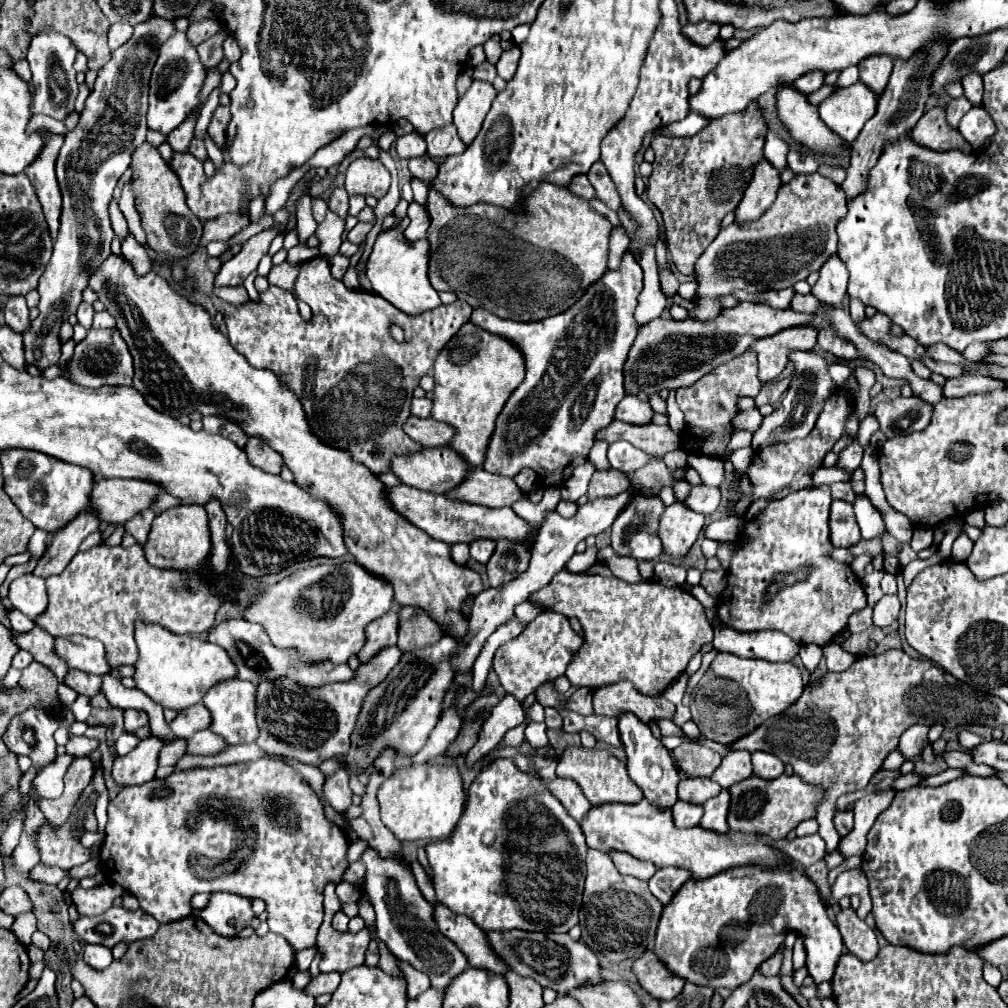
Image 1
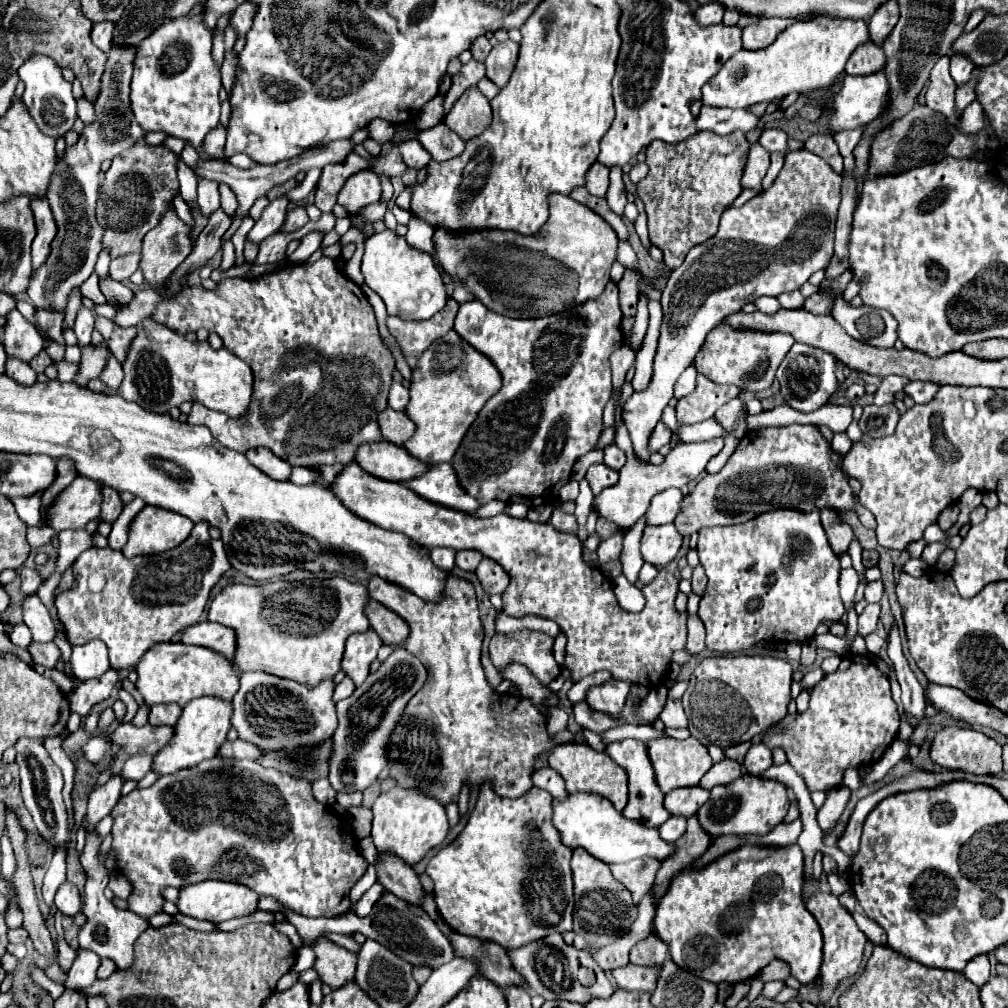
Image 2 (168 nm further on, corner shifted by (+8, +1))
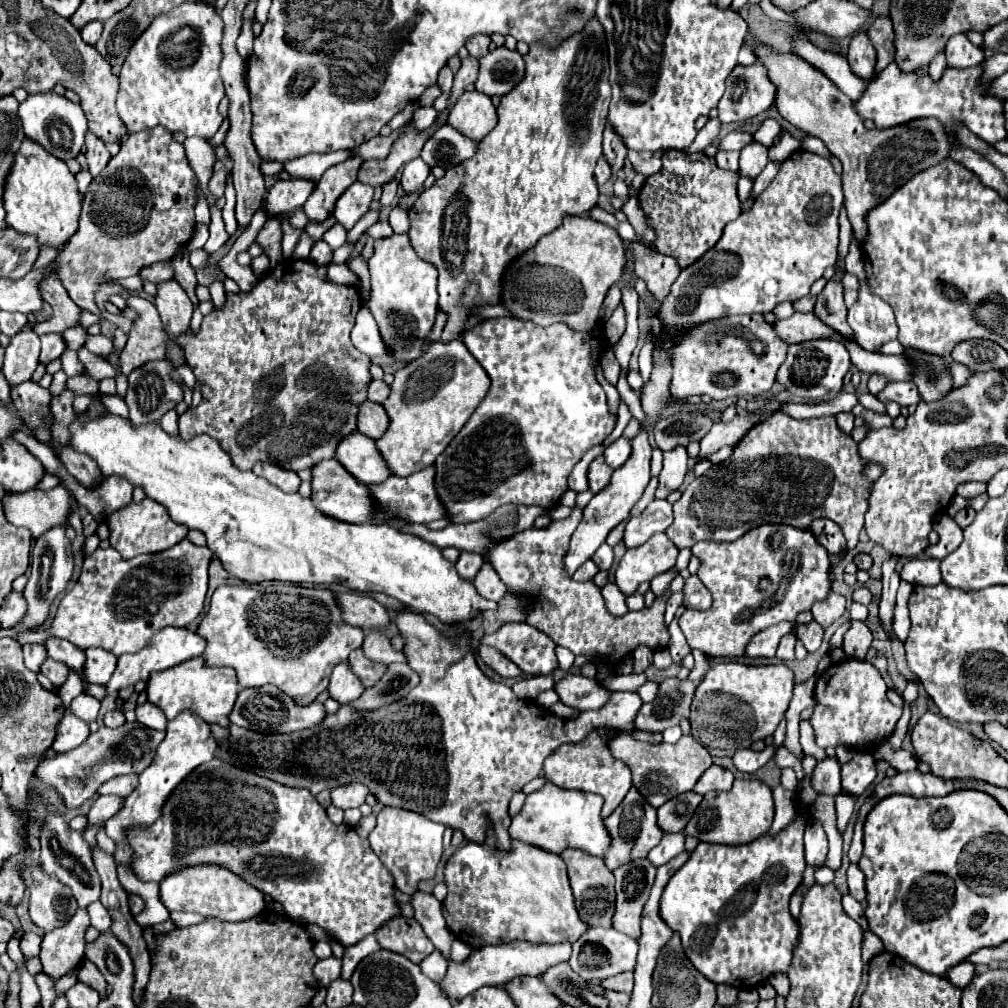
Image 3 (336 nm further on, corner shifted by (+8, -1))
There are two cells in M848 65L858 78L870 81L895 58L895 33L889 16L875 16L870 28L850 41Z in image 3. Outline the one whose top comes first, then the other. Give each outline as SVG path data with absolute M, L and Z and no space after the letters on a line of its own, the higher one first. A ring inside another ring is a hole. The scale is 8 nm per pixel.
M875 16L866 31L877 53L875 73L886 68L895 58L895 33L889 16Z
M857 32L850 41L848 65L858 78L870 81L875 75L877 53L865 32Z

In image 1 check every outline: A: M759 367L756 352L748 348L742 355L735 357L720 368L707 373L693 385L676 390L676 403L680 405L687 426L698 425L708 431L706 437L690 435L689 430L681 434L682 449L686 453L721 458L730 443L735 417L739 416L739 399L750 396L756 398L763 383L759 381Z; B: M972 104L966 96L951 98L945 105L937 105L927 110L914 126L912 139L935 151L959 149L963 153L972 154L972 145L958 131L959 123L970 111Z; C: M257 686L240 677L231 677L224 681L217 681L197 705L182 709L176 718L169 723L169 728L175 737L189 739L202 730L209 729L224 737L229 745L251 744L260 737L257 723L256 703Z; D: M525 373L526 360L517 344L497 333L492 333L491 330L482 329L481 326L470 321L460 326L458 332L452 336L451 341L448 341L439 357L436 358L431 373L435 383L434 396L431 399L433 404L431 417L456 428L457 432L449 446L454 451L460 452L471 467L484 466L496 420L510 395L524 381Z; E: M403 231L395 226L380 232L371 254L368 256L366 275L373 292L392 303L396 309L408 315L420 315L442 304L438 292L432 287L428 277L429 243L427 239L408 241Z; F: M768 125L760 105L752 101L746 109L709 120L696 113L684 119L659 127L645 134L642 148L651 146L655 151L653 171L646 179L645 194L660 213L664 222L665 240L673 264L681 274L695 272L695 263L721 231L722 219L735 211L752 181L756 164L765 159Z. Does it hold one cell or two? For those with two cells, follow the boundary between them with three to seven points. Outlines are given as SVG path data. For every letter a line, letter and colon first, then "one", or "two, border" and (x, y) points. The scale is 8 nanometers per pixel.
A: one
B: two, border (944, 105), (945, 120), (957, 128)
C: two, border (202, 702), (210, 714), (211, 729)
D: one
E: one
F: two, border (709, 120), (698, 132), (690, 136), (658, 135), (650, 143), (651, 145)

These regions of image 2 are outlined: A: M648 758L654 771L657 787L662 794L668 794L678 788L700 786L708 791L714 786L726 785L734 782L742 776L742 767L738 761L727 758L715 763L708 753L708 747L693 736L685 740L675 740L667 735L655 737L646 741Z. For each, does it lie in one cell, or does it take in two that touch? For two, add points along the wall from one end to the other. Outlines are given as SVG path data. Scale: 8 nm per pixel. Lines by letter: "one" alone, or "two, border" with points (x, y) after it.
A: two, border (715, 763), (699, 780), (699, 785)

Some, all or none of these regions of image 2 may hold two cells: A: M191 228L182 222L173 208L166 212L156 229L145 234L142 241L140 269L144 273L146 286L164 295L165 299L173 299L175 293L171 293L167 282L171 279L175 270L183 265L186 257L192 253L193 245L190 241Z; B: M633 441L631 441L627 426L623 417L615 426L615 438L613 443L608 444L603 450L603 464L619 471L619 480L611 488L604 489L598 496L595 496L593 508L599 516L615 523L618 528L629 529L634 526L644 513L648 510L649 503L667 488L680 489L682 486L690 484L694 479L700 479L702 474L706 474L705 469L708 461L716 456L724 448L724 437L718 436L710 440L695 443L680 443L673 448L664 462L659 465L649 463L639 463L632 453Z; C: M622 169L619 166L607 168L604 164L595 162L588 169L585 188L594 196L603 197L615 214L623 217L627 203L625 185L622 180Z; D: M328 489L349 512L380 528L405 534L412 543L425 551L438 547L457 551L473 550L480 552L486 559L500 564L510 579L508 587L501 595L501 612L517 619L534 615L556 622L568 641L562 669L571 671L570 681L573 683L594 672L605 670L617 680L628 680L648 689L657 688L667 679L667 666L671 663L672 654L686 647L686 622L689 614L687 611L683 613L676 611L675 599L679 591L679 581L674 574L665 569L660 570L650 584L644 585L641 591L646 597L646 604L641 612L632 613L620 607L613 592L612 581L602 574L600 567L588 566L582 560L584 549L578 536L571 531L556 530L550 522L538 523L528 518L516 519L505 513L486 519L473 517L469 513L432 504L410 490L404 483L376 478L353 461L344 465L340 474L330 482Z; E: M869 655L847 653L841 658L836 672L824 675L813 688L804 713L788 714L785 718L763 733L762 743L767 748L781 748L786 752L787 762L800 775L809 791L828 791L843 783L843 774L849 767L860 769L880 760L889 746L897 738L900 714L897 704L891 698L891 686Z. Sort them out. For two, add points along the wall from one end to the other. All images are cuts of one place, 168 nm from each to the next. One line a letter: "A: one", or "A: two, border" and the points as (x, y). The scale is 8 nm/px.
A: one
B: two, border (613, 443), (626, 455), (625, 463), (618, 470)
C: two, border (609, 169), (608, 189), (604, 198)
D: one
E: one

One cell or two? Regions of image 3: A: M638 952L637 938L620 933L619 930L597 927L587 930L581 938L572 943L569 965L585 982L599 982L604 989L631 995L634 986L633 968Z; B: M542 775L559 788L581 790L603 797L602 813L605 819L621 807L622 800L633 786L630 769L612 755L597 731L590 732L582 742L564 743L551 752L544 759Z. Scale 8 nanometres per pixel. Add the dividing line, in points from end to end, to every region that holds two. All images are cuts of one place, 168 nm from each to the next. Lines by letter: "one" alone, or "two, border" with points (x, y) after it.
A: two, border (632, 970), (620, 971), (598, 981)
B: one

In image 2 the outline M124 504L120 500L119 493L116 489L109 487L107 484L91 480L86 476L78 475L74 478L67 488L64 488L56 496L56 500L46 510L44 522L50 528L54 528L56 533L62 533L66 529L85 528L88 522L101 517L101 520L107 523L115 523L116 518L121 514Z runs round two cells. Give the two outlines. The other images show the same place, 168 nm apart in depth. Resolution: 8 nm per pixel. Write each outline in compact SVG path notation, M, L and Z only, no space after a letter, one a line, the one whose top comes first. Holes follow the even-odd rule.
M78 475L56 496L56 500L46 510L44 522L54 528L56 533L85 528L88 522L100 517L101 502L100 483Z
M100 483L100 491L102 493L101 520L107 523L115 523L116 518L121 514L124 506L122 500L120 500L119 493L116 489L103 483Z

